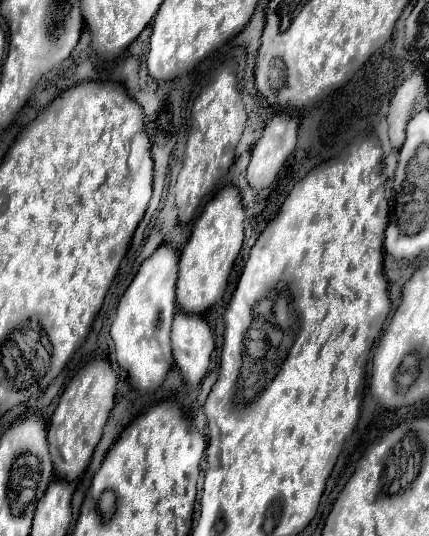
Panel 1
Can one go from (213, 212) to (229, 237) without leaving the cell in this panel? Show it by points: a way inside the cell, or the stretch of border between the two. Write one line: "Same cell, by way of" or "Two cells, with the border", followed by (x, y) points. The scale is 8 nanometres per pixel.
Same cell, by way of (222, 216)

